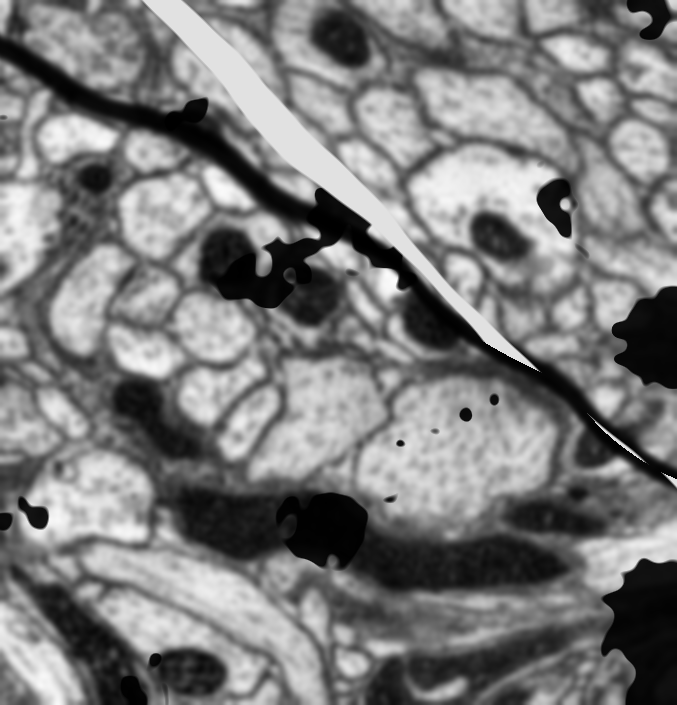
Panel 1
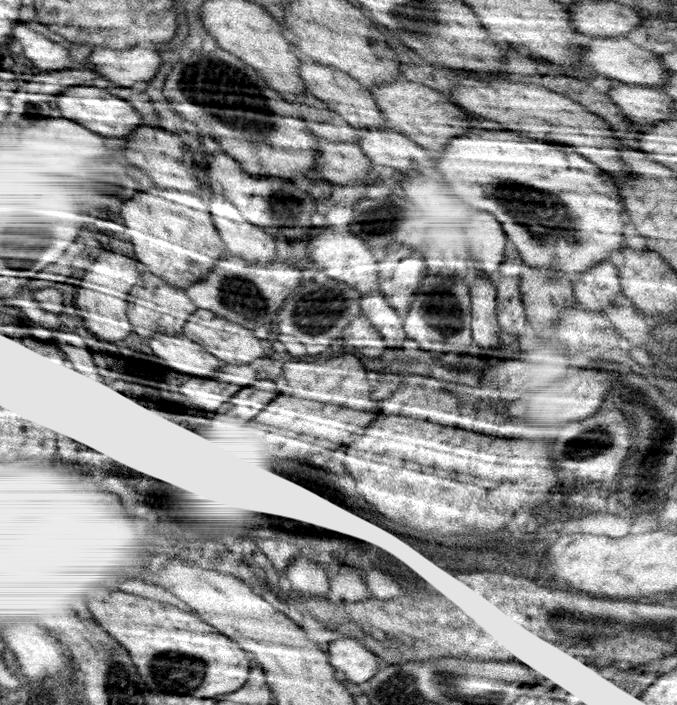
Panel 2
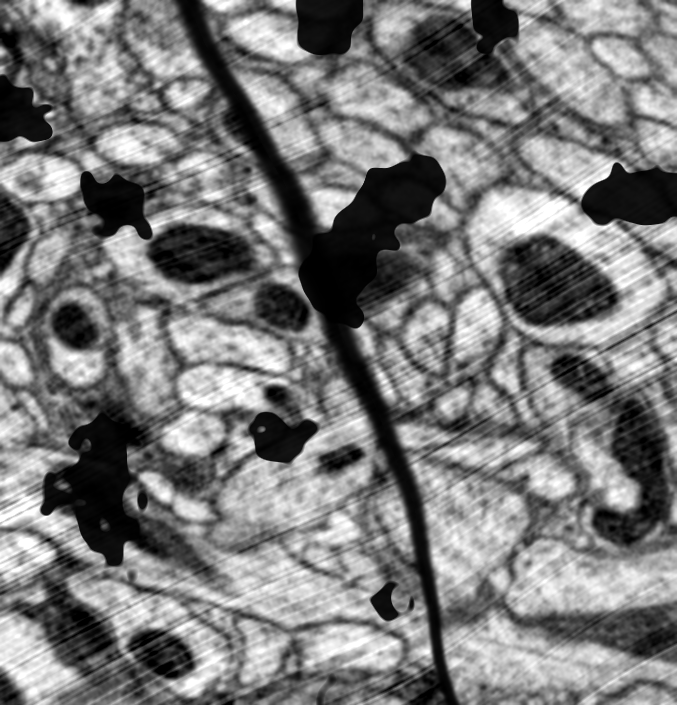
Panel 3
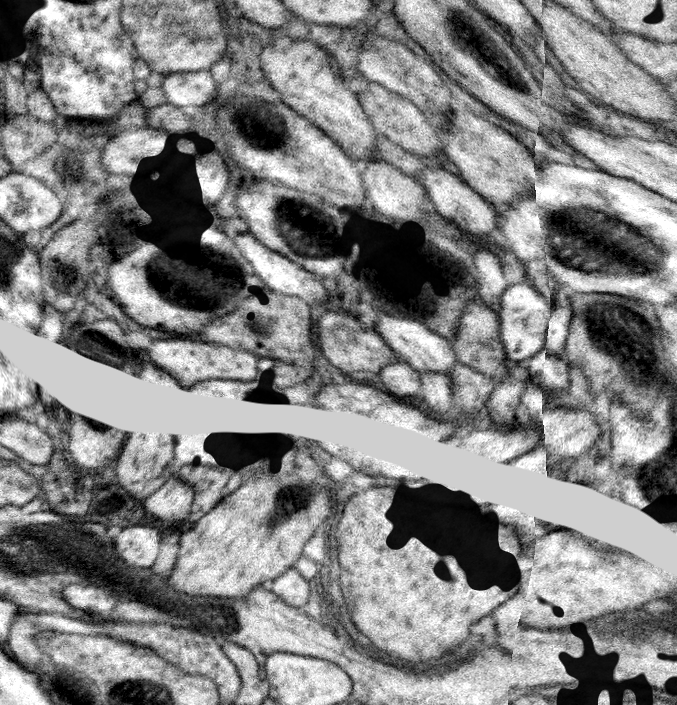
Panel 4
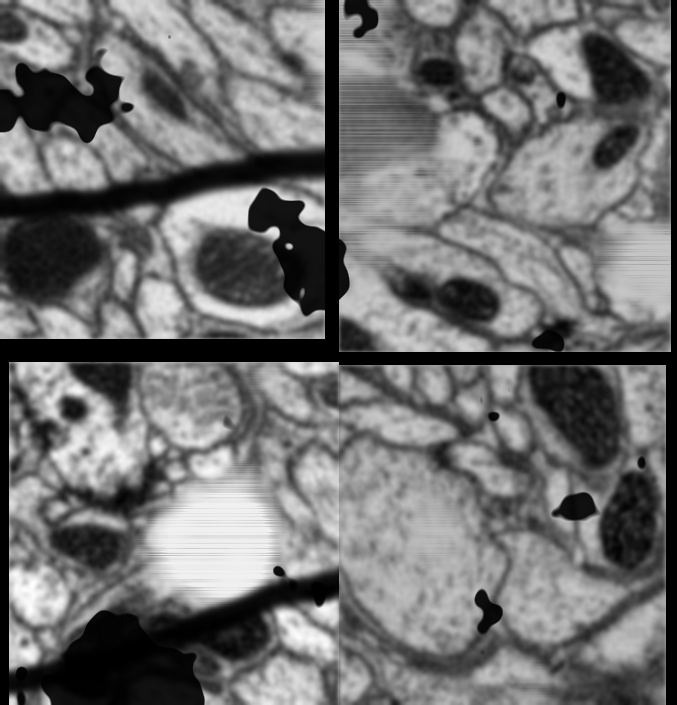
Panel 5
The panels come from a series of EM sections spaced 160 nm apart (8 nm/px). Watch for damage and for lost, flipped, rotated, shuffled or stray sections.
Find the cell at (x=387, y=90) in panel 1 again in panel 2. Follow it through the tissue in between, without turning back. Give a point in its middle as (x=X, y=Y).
(x=425, y=118)

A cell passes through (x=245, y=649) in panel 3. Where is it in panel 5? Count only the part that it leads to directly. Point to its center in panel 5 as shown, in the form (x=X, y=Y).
(x=577, y=263)

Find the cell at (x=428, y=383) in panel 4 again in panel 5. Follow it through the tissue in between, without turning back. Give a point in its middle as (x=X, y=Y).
(x=398, y=374)

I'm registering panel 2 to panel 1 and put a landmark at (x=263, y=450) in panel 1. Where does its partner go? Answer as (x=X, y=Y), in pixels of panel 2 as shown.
(x=266, y=419)

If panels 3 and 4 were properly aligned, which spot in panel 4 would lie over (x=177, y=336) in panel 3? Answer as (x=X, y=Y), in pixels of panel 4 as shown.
(x=177, y=352)

